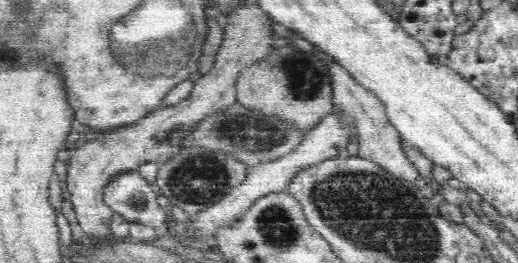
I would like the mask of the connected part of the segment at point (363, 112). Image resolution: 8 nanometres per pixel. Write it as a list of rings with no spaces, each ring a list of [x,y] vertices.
[[[320,59],[320,61],[323,61],[324,67],[330,75],[333,92],[332,103],[335,109],[341,111],[350,121],[355,122],[358,131],[359,156],[374,161],[387,170],[389,174],[402,180],[415,181],[419,177],[419,170],[407,158],[405,150],[401,150],[403,149],[401,146],[402,137],[389,121],[383,102],[379,101],[375,94],[359,85],[359,82],[355,81],[355,78],[351,77],[351,74],[347,73],[343,66],[335,61],[331,65],[327,60]]]

